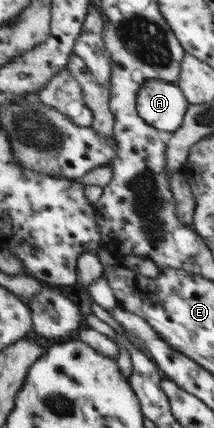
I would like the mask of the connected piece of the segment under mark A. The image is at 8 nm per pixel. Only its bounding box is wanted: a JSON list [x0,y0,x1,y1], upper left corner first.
[136,79,190,133]

